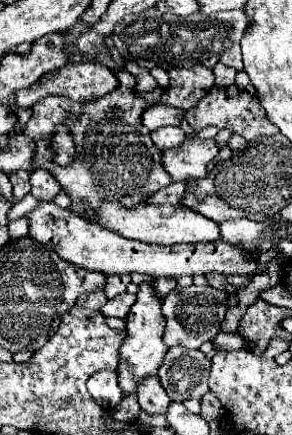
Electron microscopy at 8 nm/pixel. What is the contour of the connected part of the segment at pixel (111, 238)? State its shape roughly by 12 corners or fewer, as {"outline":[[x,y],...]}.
{"outline":[[42,202],[30,236],[102,274],[262,274],[226,240],[146,244]]}

